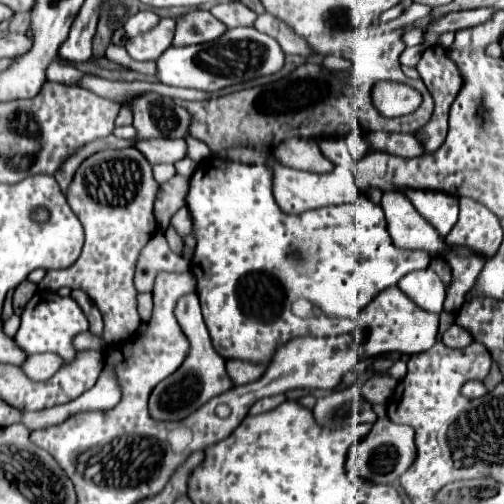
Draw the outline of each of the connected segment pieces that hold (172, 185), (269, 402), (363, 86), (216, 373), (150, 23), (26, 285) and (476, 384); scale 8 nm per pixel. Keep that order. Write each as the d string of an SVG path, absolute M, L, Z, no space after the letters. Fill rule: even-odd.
M176 174L168 183L160 185L160 193L158 193L158 199L154 203L154 213L156 213L156 219L158 219L158 225L160 229L164 231L170 223L170 217L180 209L184 207L184 197L186 197L186 179L182 175Z
M282 395L260 399L260 401L258 401L258 405L256 405L256 415L260 415L260 413L264 413L264 411L270 411L270 409L278 407L282 401L284 401L284 397L282 397Z
M364 29L362 33L356 31L352 33L348 39L346 39L346 49L340 53L344 57L350 59L352 63L352 73L350 73L350 81L352 81L352 89L354 89L354 103L356 103L356 119L358 119L358 125L362 131L390 131L390 133L416 133L422 125L426 125L426 121L430 119L432 115L432 109L434 109L434 101L432 101L432 95L428 93L426 85L422 81L414 81L414 79L408 79L402 69L400 69L400 55L405 50L406 45L402 43L400 39L402 35L402 29L396 29L396 31L384 31L384 33L378 33L376 29ZM378 81L398 81L398 83L406 83L410 87L414 87L416 91L420 91L422 95L422 103L420 107L414 111L414 113L408 113L408 115L402 115L402 117L384 117L380 115L378 111L370 111L374 109L374 105L370 105L370 93L372 93L372 87L378 83Z
M196 293L184 295L178 305L176 305L176 319L182 327L182 331L186 333L186 337L190 339L190 355L184 361L184 365L172 373L170 377L164 379L162 385L156 385L152 395L150 395L150 417L158 419L158 421L180 421L186 419L190 413L194 413L196 409L200 409L204 403L208 403L208 399L222 395L224 391L232 389L234 383L232 379L226 375L226 361L218 355L218 351L214 349L204 317L200 313L200 299Z
M140 11L132 17L128 17L128 21L124 23L124 31L128 37L136 37L140 33L154 29L158 25L158 21L160 21L160 17L154 11Z
M22 281L18 287L16 287L16 291L14 291L14 313L16 315L20 315L22 313L22 309L26 307L26 303L30 301L30 297L36 293L36 285L34 283L30 283L30 281Z
M468 381L468 383L464 383L464 387L462 387L462 395L468 397L468 399L482 397L484 393L486 393L486 387L482 385L482 381Z

